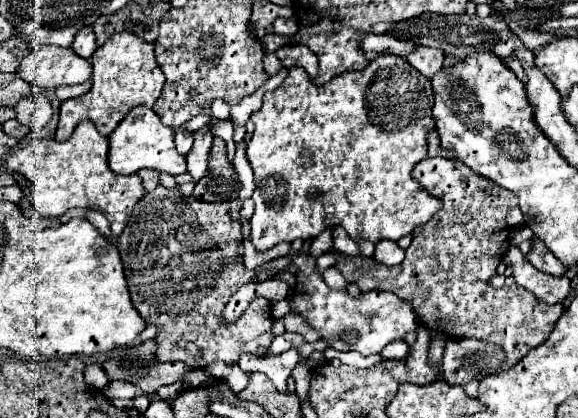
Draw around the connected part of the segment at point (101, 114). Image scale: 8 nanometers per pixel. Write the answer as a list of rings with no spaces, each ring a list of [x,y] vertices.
[[[118,32],[104,46],[100,46],[92,58],[92,90],[80,98],[70,98],[60,106],[60,122],[56,130],[56,140],[64,142],[72,136],[74,128],[82,120],[92,120],[102,136],[110,136],[120,120],[140,104],[154,106],[162,94],[164,74],[154,58],[154,44],[144,42],[136,34]]]

